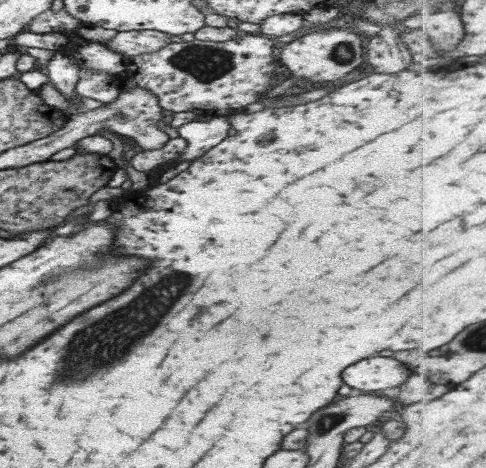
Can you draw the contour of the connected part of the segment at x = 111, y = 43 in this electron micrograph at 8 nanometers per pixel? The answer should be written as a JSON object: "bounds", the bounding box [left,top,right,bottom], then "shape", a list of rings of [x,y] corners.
{"bounds":[104,30,171,61],"shape":[[[155,30],[116,31],[104,46],[121,54],[125,61],[139,54],[152,54],[170,44],[171,34]]]}

